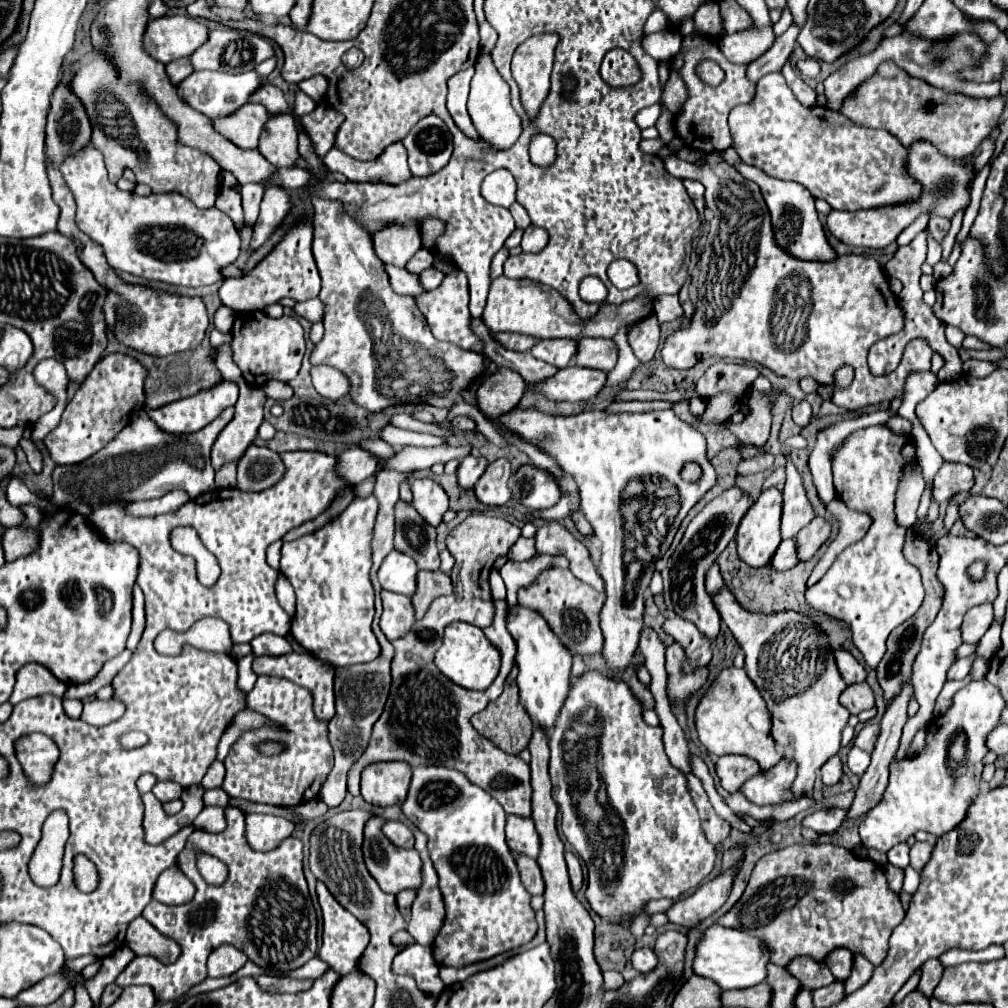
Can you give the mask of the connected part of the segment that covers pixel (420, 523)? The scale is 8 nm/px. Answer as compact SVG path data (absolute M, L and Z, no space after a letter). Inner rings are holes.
M398 501L396 505L396 549L410 555L420 569L436 571L440 567L440 555L436 547L436 529L420 515L410 503Z

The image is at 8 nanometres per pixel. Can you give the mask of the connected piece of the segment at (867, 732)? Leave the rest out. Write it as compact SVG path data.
M868 723L862 727L862 731L858 733L858 737L854 739L854 745L864 749L864 751L872 751L874 749L874 743L878 739L878 733L880 733L880 727L878 723Z

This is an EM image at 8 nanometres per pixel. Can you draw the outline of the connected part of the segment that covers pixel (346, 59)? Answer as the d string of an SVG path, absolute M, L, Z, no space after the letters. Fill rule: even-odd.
M350 49L350 51L346 51L346 53L342 55L342 63L344 63L346 67L350 67L350 69L360 67L362 61L364 61L364 53L362 53L360 49Z

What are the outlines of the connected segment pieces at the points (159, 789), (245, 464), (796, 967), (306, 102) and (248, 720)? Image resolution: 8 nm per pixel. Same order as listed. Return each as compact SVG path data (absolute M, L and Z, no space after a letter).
M158 781L154 787L152 787L152 793L162 801L172 801L172 799L178 799L180 793L182 793L182 787L172 783L172 781Z
M250 447L238 463L238 489L264 491L284 477L280 453L268 447Z
M798 957L798 959L794 959L786 969L796 979L800 979L800 983L804 987L810 987L810 989L818 989L818 987L830 985L834 981L830 969L824 963L818 963L814 959L810 959L810 957Z
M298 91L298 93L296 93L296 101L294 101L294 105L292 105L292 111L294 111L296 115L308 115L308 113L312 113L314 109L316 109L316 103L314 103L306 93Z
M250 709L240 711L240 713L234 717L234 721L230 723L230 727L228 727L228 729L224 731L224 735L222 735L222 741L220 741L220 745L218 745L217 759L224 762L230 751L230 747L236 743L245 731L260 729L260 727L266 727L266 725L270 725L271 723L272 722L266 719L264 715L254 713L254 711L250 711Z

